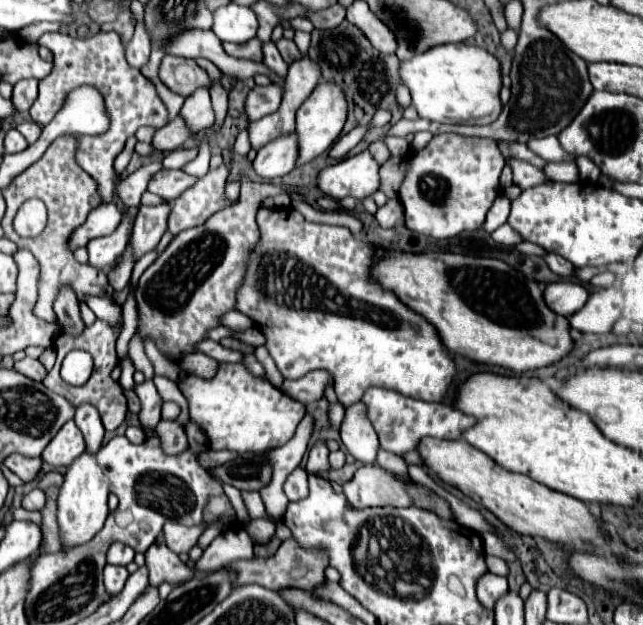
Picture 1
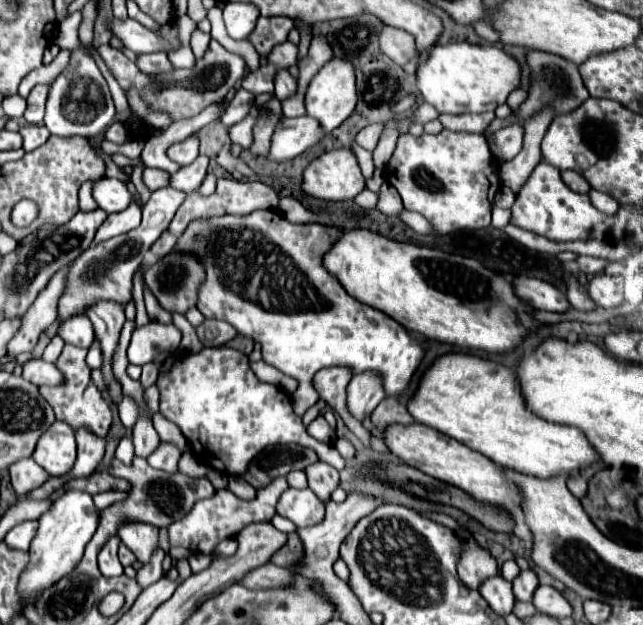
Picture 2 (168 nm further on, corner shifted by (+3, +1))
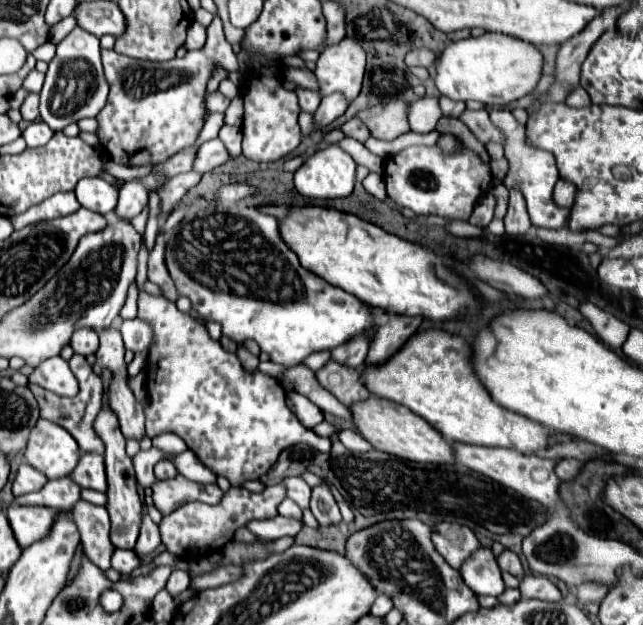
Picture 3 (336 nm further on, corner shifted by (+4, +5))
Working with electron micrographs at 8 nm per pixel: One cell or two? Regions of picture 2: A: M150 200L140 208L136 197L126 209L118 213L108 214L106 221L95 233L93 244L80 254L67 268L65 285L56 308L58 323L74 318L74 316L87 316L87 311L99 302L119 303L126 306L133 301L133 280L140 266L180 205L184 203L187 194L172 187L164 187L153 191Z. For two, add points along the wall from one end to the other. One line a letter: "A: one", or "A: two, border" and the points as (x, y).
A: two, border (142, 208), (140, 211), (140, 222), (134, 228), (93, 243)

